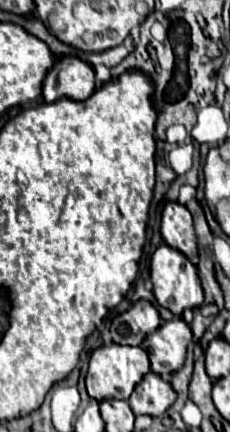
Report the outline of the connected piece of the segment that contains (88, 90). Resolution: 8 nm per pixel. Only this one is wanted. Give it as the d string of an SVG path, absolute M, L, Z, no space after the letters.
M61 56L49 70L43 82L45 102L55 102L57 98L85 100L95 90L93 66L79 56Z

